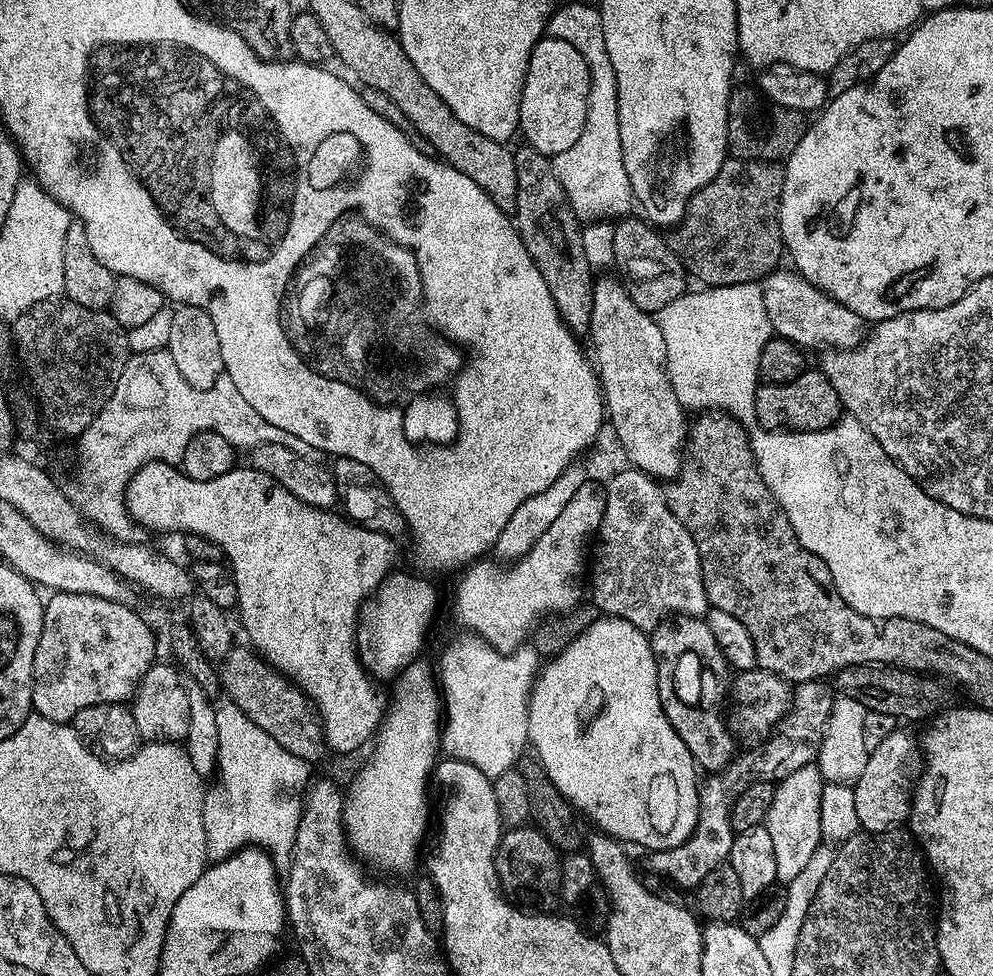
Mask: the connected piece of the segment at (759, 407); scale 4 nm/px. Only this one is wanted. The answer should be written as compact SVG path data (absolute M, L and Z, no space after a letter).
M806 370L785 384L761 383L756 389L756 424L769 430L788 429L794 432L820 432L835 424L842 415L838 390L830 386L826 374Z

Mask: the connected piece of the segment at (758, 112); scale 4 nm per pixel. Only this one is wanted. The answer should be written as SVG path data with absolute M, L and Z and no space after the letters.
M737 87L728 100L728 151L738 160L784 162L804 137L806 120L790 108L778 108L759 91Z

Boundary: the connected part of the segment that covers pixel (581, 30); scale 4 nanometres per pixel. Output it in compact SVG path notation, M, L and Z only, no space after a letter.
M563 4L553 11L546 32L562 42L570 42L570 46L574 46L582 58L586 58L590 70L590 98L582 138L578 138L570 150L554 157L552 169L558 174L570 206L581 221L624 218L630 212L630 189L616 117L616 71L610 64L610 53L606 50L600 10L588 4Z

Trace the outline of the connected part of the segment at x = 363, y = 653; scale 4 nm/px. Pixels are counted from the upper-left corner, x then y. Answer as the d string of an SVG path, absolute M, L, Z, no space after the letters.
M399 572L389 575L375 593L364 601L356 626L360 662L376 678L402 671L419 654L424 635L428 632L428 623L436 612L436 592L431 582Z

